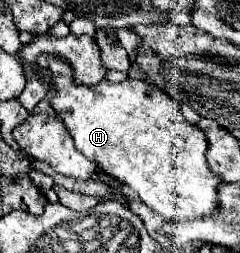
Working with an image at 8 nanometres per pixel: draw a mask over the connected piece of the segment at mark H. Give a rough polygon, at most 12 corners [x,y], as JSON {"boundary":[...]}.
{"boundary":[[25,66],[77,150],[167,220],[209,218],[223,178],[167,92]]}

